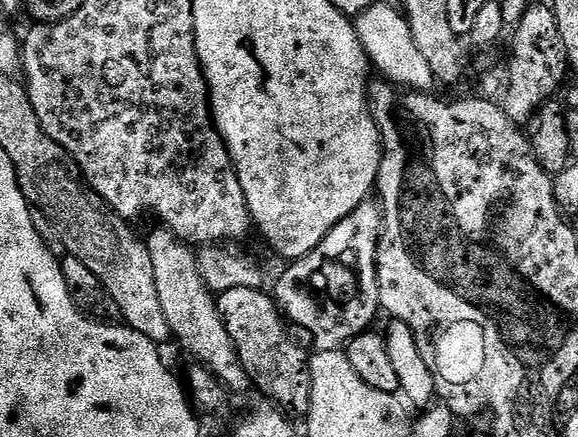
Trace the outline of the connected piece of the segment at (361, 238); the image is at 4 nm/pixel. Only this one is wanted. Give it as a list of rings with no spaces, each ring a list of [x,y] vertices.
[[[367,201],[344,221],[340,221],[302,259],[295,259],[289,264],[290,267],[278,279],[278,284],[272,290],[278,310],[295,328],[303,327],[310,334],[314,351],[336,351],[345,348],[349,339],[356,337],[361,331],[371,330],[373,321],[380,315],[378,305],[378,238],[382,232],[382,208],[377,202]]]

